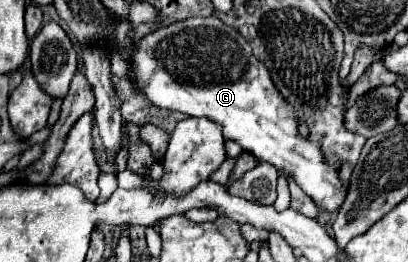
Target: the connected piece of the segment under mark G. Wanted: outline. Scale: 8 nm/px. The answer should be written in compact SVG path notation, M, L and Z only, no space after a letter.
M192 17L170 23L158 33L138 39L134 61L134 83L160 109L172 109L190 117L206 117L222 125L226 139L234 139L244 151L260 161L272 163L292 175L300 189L326 211L338 211L346 191L336 169L322 161L320 145L298 137L294 109L274 89L270 73L252 55L248 41L218 17Z

